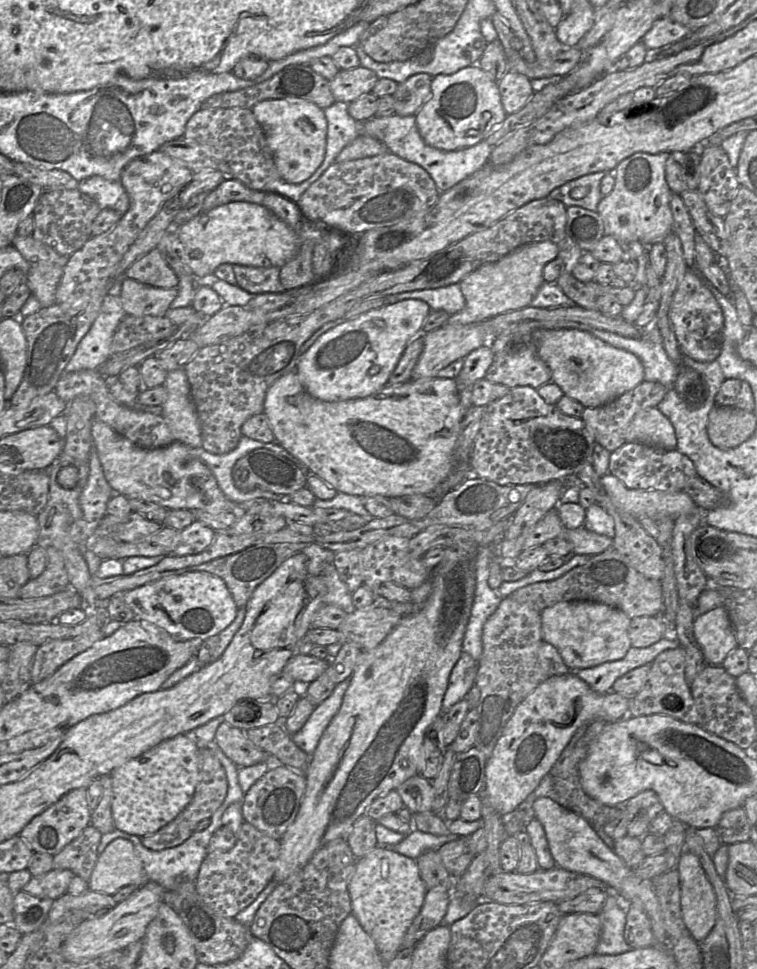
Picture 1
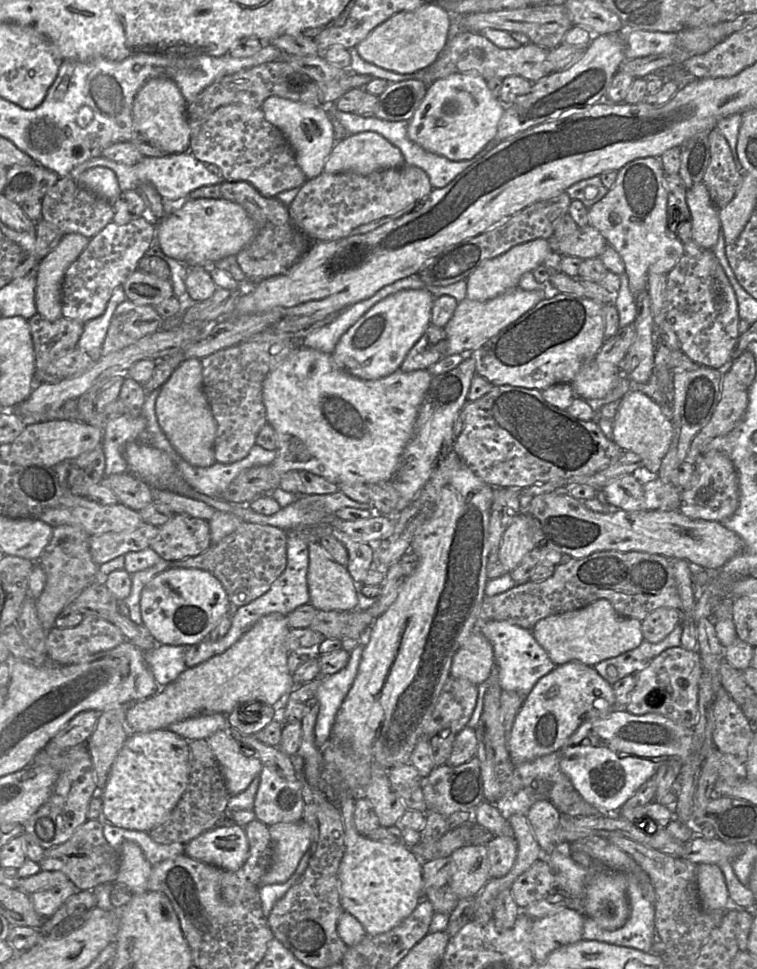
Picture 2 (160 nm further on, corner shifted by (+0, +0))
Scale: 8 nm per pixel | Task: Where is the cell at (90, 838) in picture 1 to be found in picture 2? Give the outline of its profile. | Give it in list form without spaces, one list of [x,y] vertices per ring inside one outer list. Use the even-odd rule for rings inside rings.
[[[87,819],[79,826],[74,834],[64,843],[45,849],[44,856],[39,862],[41,871],[61,871],[80,890],[93,890],[96,886],[115,881],[119,870],[118,851],[113,849],[103,835],[104,819]]]

